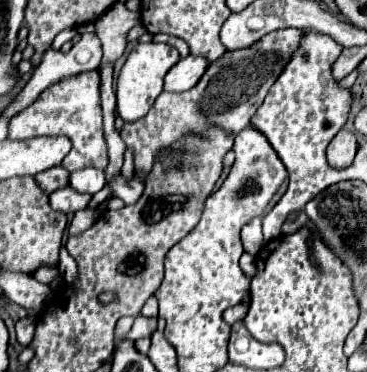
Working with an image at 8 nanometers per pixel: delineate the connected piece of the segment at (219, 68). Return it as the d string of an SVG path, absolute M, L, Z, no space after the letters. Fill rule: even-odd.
M281 29L265 35L265 39L259 39L257 43L253 43L253 47L227 51L207 67L205 75L193 89L183 93L165 91L157 97L155 105L145 117L141 117L137 123L125 123L125 131L121 131L121 137L125 145L133 147L135 151L135 177L143 179L149 167L153 167L155 153L163 147L169 147L183 135L203 133L209 125L225 127L235 135L243 131L263 103L269 87L275 83L277 75L285 67L301 35L301 29Z

